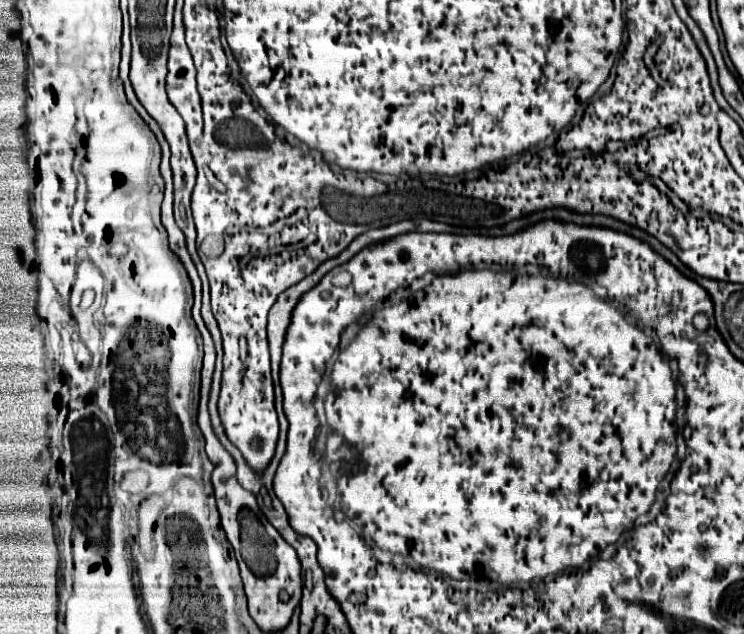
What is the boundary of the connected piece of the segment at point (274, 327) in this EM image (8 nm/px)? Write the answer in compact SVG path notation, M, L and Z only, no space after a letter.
M277 299L277 303L269 311L269 349L271 349L271 367L273 367L273 385L275 385L275 405L277 413L281 415L281 387L279 387L279 363L281 363L281 349L285 343L285 333L291 323L291 313L299 299Z

